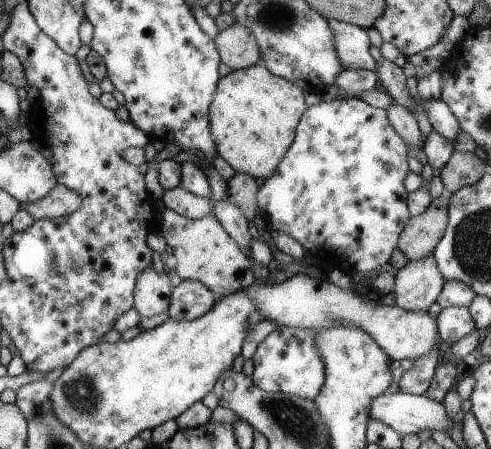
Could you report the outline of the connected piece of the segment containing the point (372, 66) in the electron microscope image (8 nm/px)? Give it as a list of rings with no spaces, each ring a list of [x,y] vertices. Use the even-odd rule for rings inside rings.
[[[329,20],[329,28],[333,32],[339,64],[343,64],[344,69],[363,69],[377,74],[376,59],[369,53],[369,29],[338,20]]]

